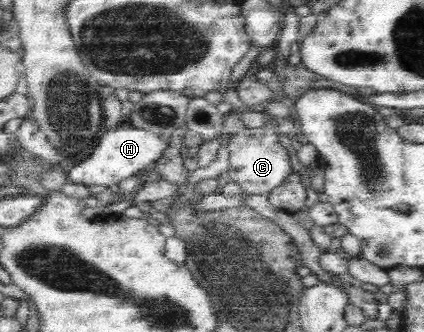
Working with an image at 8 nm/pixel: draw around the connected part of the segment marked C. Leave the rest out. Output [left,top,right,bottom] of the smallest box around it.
[229,126,291,196]

